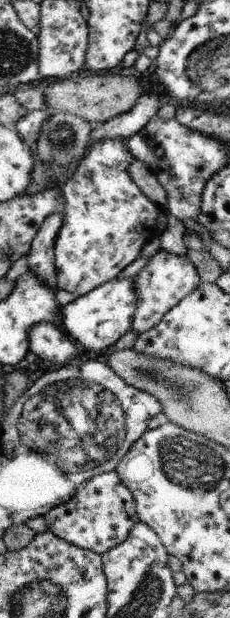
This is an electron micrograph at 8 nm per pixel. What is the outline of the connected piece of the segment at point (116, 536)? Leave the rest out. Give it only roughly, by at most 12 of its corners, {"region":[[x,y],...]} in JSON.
{"region":[[115,470],[91,477],[45,518],[99,555],[140,522]]}

